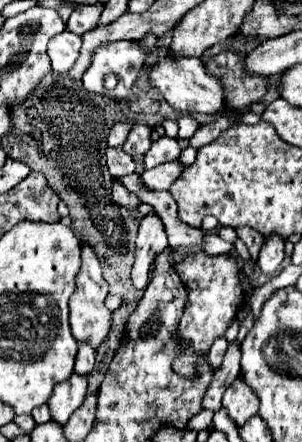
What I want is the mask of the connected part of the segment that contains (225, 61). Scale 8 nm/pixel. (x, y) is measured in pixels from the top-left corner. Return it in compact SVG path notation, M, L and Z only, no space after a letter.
M219 53L211 63L207 63L207 69L225 85L227 103L235 111L247 111L253 103L265 97L267 77L247 75L247 71L243 71L243 57L237 53Z

